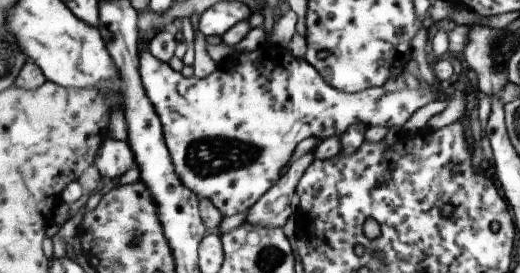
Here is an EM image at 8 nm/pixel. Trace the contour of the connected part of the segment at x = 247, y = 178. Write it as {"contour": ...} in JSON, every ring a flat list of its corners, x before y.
{"contour":[[266,44,252,52,237,52,234,55,234,62,232,62,232,68,218,68,209,74,206,78,199,79,195,75,191,77,184,77,182,73,174,71,168,63,162,62,152,56,152,53,146,48,141,48,139,53,139,73,141,74,141,81,143,82,143,90,146,91,147,97,154,105,155,112,160,117,163,135,167,149,169,150,172,162,174,163,175,171,178,173,180,180,184,186,187,186,199,199,210,199,210,202,223,214,224,217,232,216,232,214,245,213,251,206,254,206,258,199,266,194,282,176,282,170,284,166,289,164,289,160,294,152,294,148,299,142,302,142,304,138,310,138,314,136,317,139,323,141,330,137,338,137,346,132,346,129,353,124,363,124,366,128,370,127,384,127,391,129,392,127,404,126,404,123,420,108,430,101,444,99,444,93,440,92,440,88,432,89,430,86,423,84,420,89,414,90,414,88,408,88,400,92,387,92,383,87,374,87,363,90,359,93,345,93,331,87,321,76,320,73,304,58,298,58,294,55,283,55,275,53,270,48,271,46]]}

